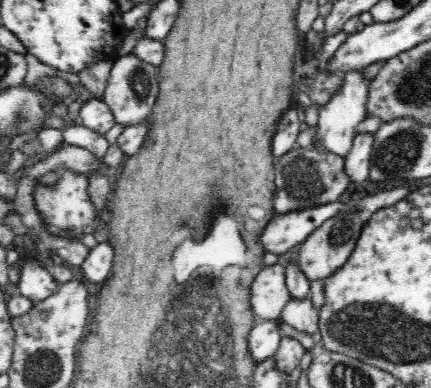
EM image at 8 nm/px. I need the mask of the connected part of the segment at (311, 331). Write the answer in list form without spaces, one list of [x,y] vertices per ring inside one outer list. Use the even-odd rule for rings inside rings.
[[[310,297],[306,300],[291,299],[281,312],[281,319],[302,334],[314,336],[319,330],[319,311],[312,307]]]

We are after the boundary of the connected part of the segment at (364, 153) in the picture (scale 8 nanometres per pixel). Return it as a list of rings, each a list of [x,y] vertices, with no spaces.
[[[374,134],[372,135],[356,135],[353,139],[350,152],[344,156],[344,169],[348,175],[348,183],[350,183],[351,191],[355,191],[369,178],[369,159],[370,150],[372,150],[372,142],[374,142]]]

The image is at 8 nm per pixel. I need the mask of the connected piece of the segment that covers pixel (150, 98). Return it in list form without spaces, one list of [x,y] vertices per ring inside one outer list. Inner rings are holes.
[[[131,53],[122,57],[115,57],[103,102],[110,108],[116,124],[126,127],[136,126],[146,121],[157,102],[158,93],[156,66],[144,62]]]

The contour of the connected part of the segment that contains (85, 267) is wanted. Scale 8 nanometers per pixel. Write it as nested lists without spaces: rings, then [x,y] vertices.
[[[100,238],[97,246],[78,267],[78,275],[88,286],[103,286],[112,270],[113,260],[114,248]]]

